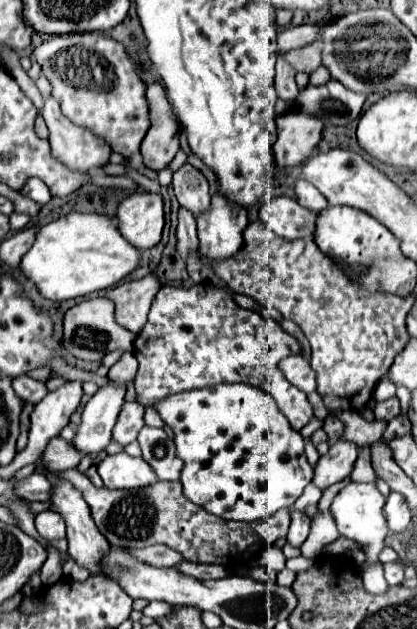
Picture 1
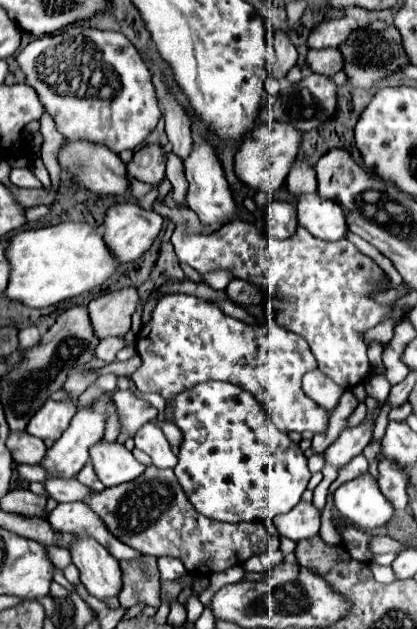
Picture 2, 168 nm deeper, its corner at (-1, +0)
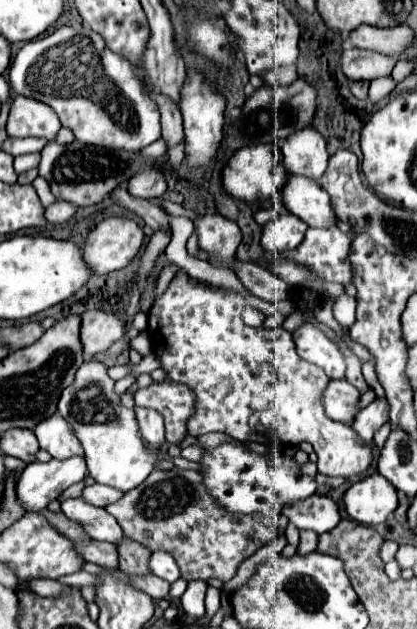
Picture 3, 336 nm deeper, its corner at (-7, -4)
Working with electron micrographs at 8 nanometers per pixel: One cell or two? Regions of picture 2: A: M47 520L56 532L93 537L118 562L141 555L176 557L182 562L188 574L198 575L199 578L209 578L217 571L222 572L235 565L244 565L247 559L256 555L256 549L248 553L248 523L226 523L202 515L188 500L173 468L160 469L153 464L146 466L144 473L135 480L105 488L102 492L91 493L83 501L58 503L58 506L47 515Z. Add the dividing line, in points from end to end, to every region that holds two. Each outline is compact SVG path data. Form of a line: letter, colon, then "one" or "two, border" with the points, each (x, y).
A: two, border (82, 501), (91, 508), (117, 538), (141, 554)

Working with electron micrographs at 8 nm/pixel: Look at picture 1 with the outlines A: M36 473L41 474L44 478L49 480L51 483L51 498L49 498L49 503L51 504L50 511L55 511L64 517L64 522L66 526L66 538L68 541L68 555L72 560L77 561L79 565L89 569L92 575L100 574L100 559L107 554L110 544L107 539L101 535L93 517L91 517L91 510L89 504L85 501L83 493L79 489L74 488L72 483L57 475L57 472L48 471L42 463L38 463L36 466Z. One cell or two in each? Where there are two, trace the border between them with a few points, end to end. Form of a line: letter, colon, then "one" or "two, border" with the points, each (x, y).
A: one

